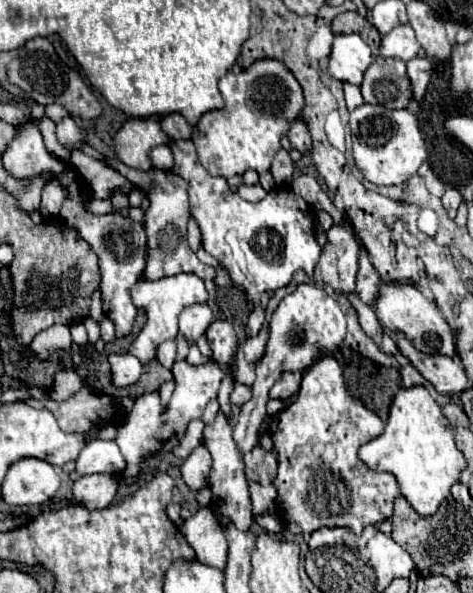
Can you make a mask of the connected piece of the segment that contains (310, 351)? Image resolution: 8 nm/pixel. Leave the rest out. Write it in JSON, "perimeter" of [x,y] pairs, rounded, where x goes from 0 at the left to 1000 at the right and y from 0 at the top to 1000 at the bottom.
{"perimeter":[[[636,477],[628,481],[619,494],[594,504],[590,518],[581,521],[573,535],[564,595],[543,616],[543,639],[531,653],[535,669],[510,686],[510,700],[497,717],[493,740],[501,744],[510,764],[535,757],[548,747],[548,720],[560,703],[569,656],[577,653],[581,639],[598,626],[645,626],[687,595],[704,595],[729,568],[729,551],[734,551],[734,541],[729,541],[729,528],[721,524],[717,511],[700,497],[691,497],[687,487],[674,487],[662,477]]]}

